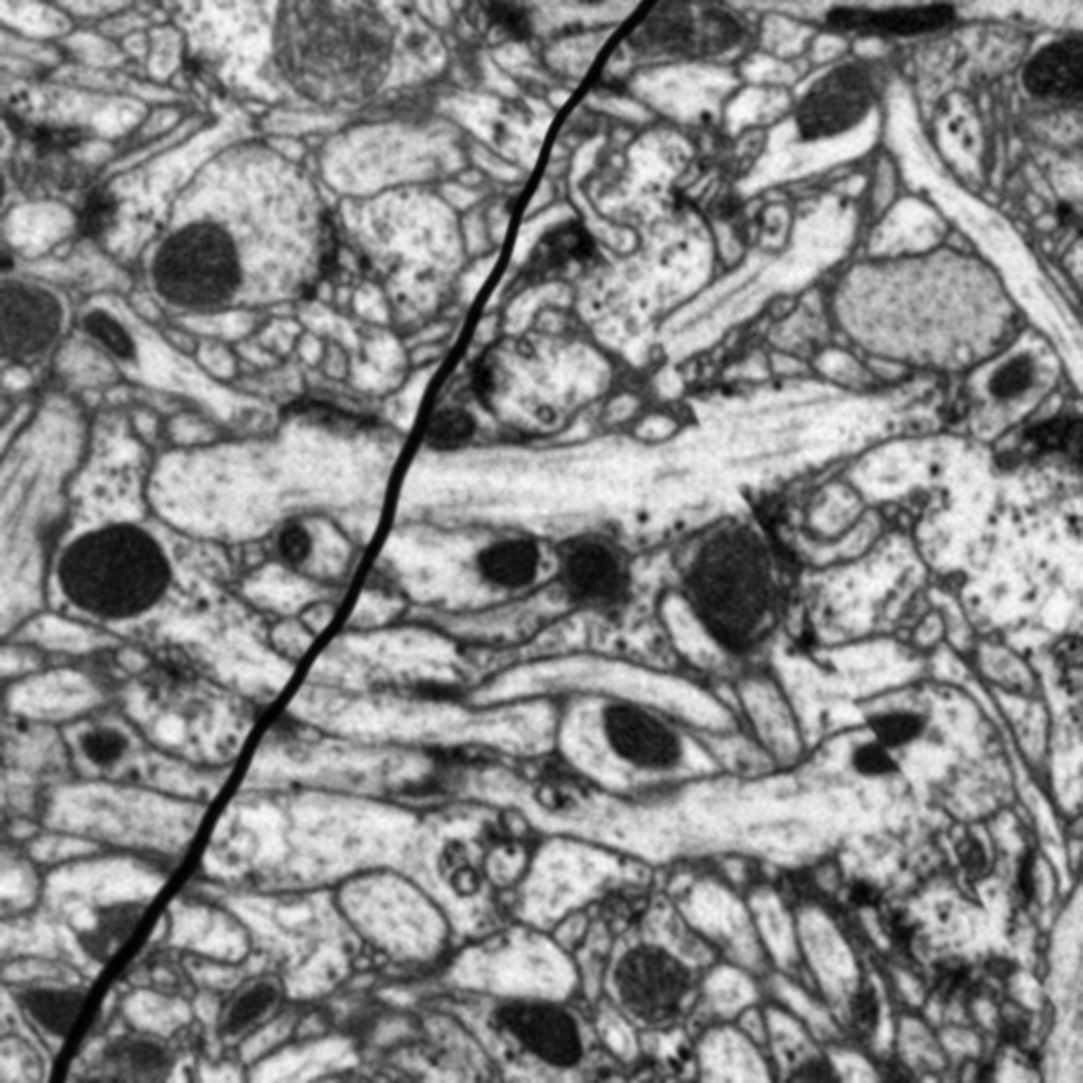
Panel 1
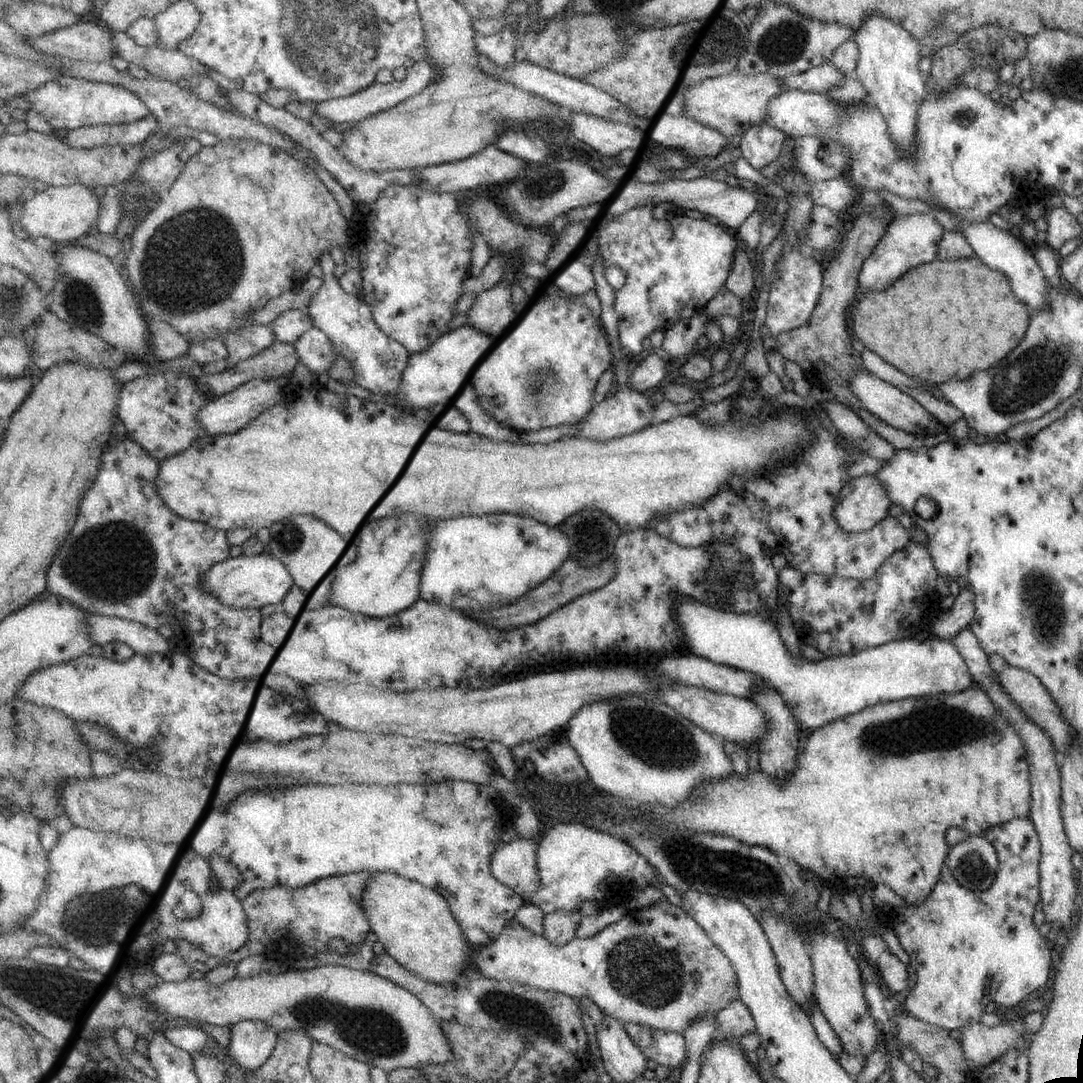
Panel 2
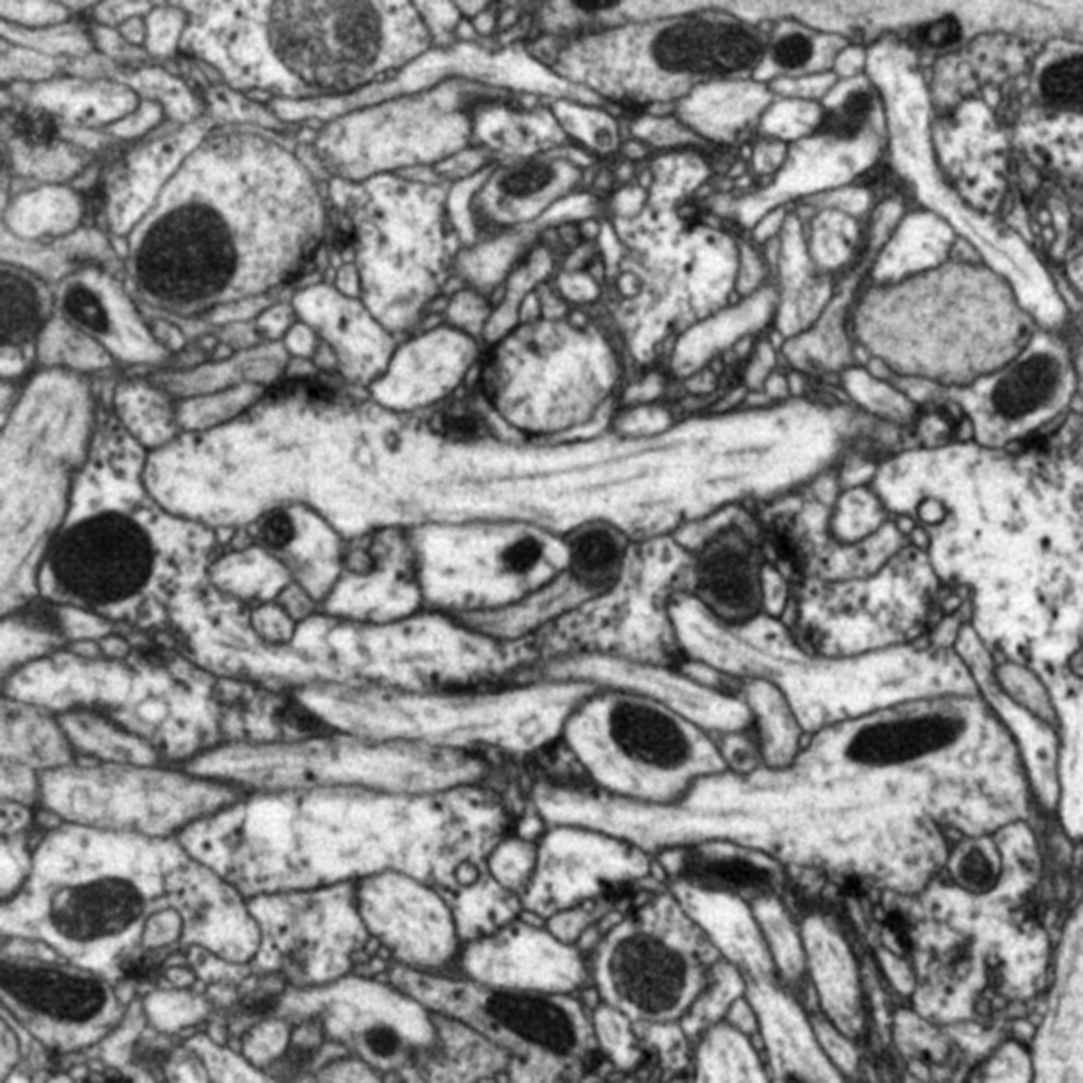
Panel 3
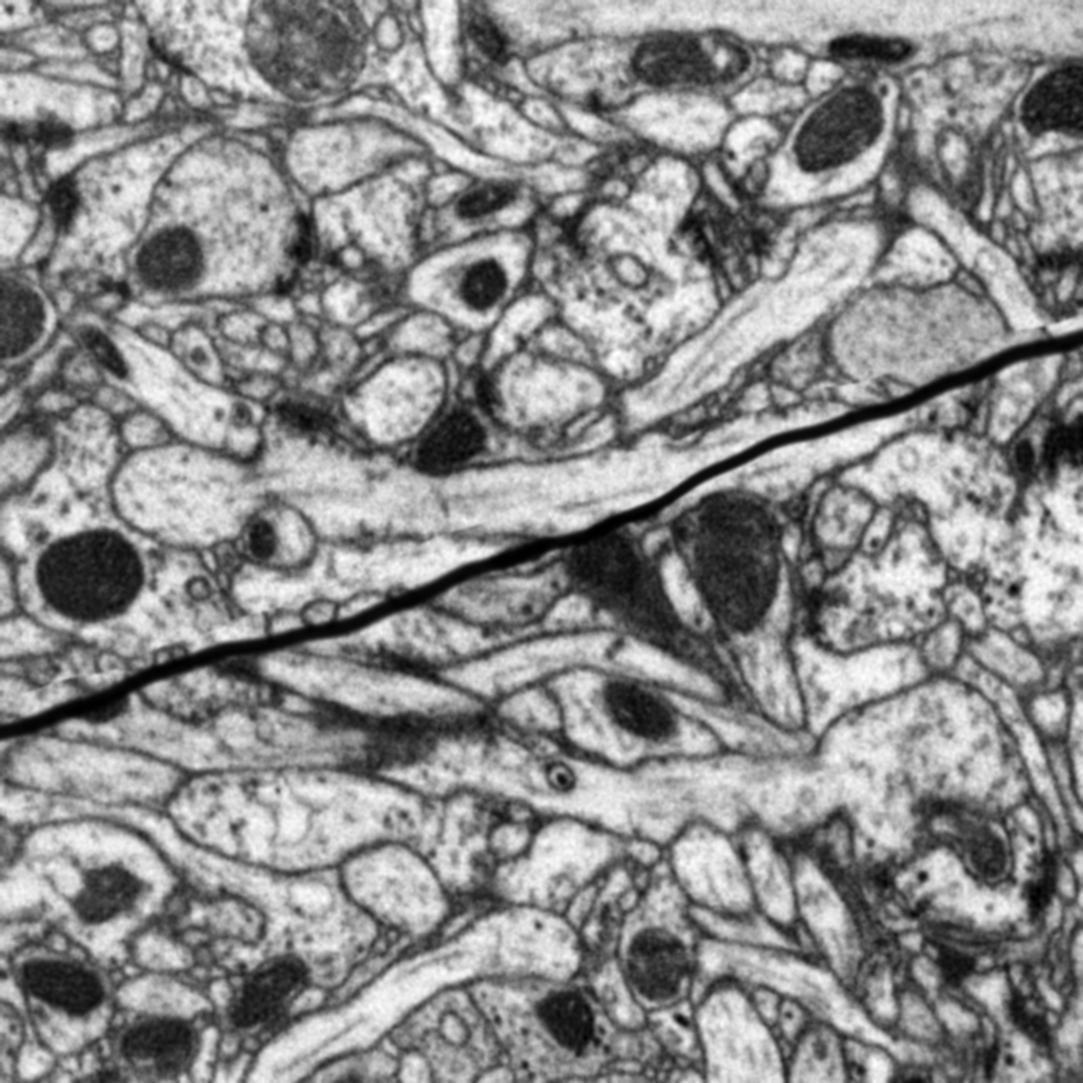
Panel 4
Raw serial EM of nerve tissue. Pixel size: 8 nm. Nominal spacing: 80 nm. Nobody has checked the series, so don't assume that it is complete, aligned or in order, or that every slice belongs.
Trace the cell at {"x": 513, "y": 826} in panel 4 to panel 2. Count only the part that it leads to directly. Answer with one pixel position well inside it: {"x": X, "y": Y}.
{"x": 516, "y": 864}

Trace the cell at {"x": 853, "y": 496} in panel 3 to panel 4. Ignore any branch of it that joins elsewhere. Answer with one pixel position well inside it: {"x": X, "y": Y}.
{"x": 840, "y": 520}

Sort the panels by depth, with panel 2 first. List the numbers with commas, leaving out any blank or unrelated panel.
2, 3, 1, 4

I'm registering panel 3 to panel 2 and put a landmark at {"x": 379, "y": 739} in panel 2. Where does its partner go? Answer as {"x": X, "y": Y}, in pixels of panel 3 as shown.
{"x": 386, "y": 743}

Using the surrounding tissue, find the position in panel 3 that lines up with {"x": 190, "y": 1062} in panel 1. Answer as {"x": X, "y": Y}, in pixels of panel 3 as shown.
{"x": 197, "y": 1058}

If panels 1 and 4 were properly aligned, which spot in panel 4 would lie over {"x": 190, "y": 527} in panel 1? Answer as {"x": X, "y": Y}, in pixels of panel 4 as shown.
{"x": 168, "y": 530}

